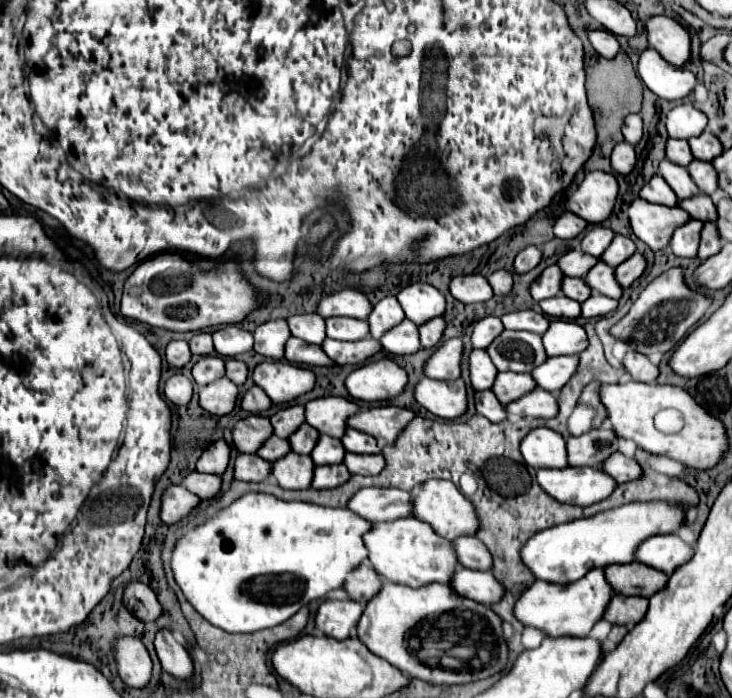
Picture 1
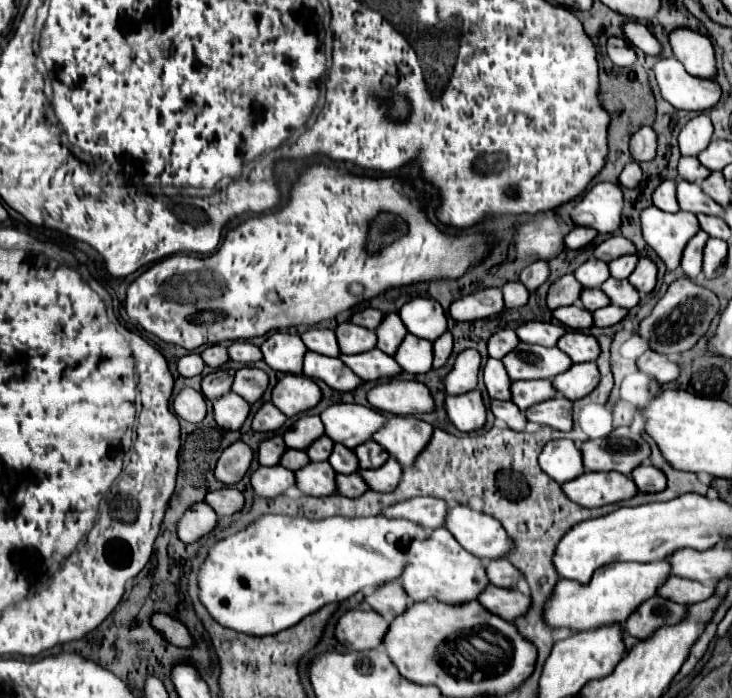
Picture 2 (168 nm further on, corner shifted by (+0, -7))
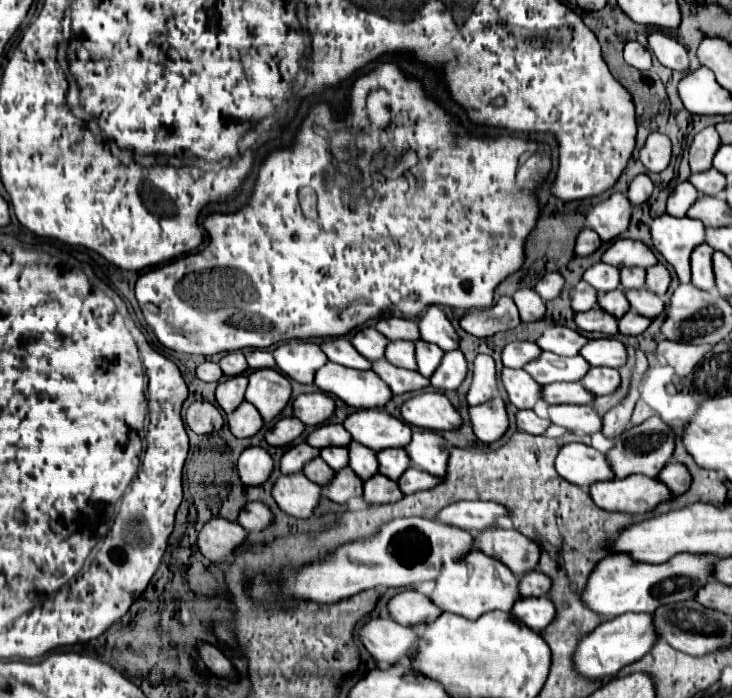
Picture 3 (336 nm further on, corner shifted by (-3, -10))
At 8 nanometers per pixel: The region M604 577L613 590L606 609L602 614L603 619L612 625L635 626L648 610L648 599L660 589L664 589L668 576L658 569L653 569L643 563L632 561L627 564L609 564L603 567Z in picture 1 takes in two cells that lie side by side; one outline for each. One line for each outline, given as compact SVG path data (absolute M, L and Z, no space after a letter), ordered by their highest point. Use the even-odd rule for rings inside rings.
M632 561L603 567L604 577L614 594L649 597L664 589L668 576L658 569Z
M612 594L602 617L612 625L631 627L645 617L647 610L648 600L646 597Z

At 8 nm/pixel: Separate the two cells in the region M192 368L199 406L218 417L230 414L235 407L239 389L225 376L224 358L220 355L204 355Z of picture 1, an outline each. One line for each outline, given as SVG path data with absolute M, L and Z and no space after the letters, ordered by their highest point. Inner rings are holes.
M204 355L191 371L195 387L205 386L225 376L225 360L220 355Z
M226 376L197 387L196 390L199 394L199 406L218 417L232 412L239 393L238 386Z

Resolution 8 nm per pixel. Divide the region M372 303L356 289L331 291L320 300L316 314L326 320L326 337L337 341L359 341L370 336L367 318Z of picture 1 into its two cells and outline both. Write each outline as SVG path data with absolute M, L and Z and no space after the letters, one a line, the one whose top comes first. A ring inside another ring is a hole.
M356 289L331 291L328 297L320 300L316 314L327 320L328 317L352 317L366 320L372 311L372 303L366 295Z
M328 317L326 320L326 337L337 341L359 341L370 336L368 321L352 317Z

